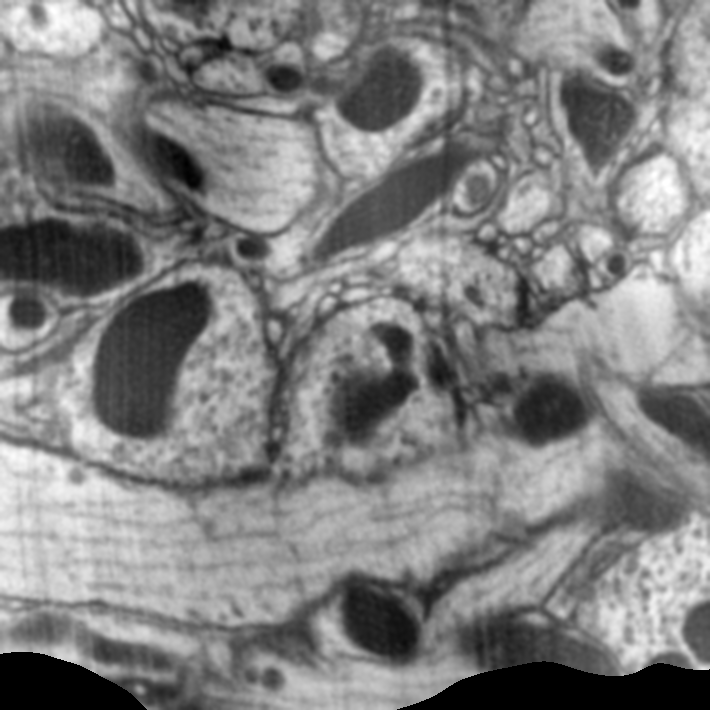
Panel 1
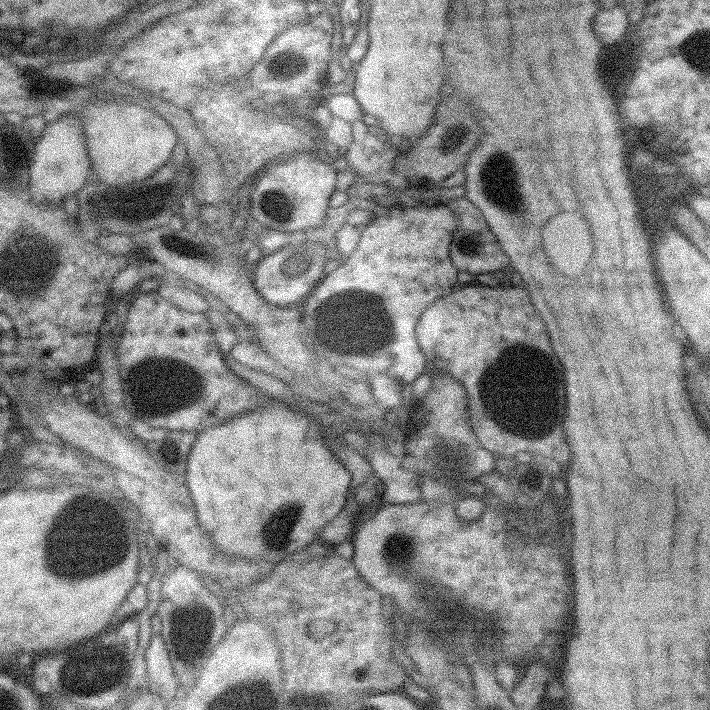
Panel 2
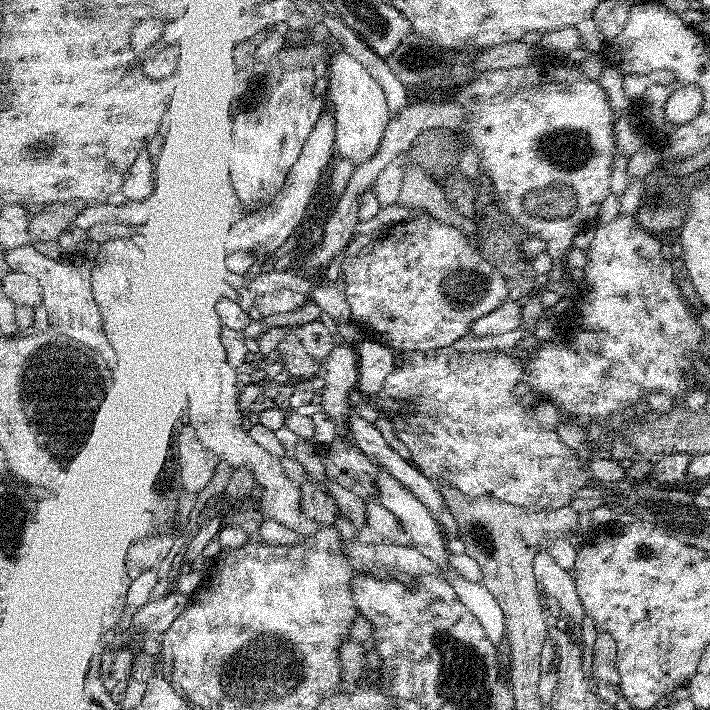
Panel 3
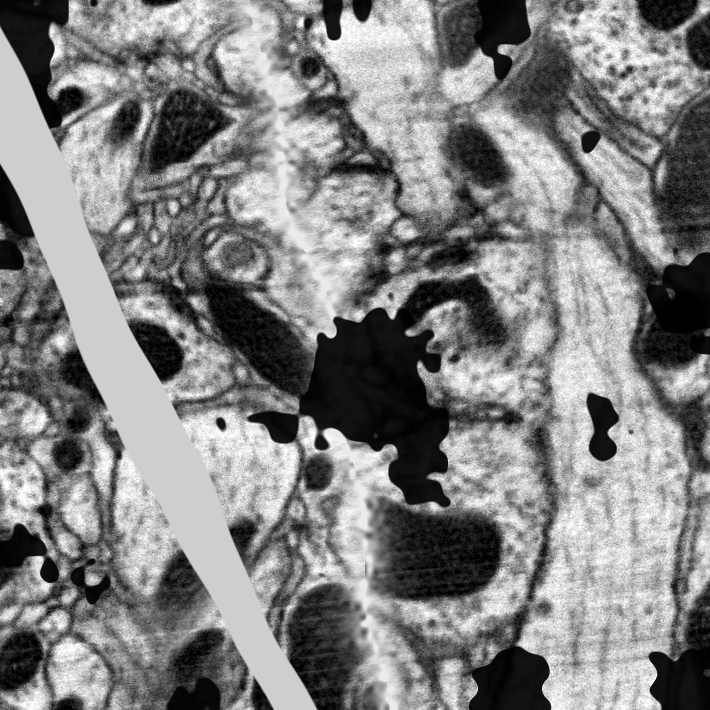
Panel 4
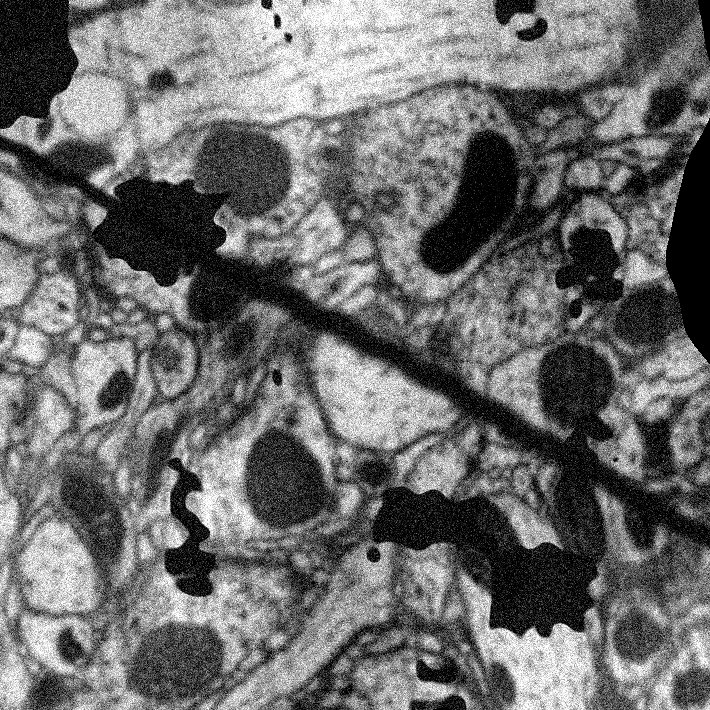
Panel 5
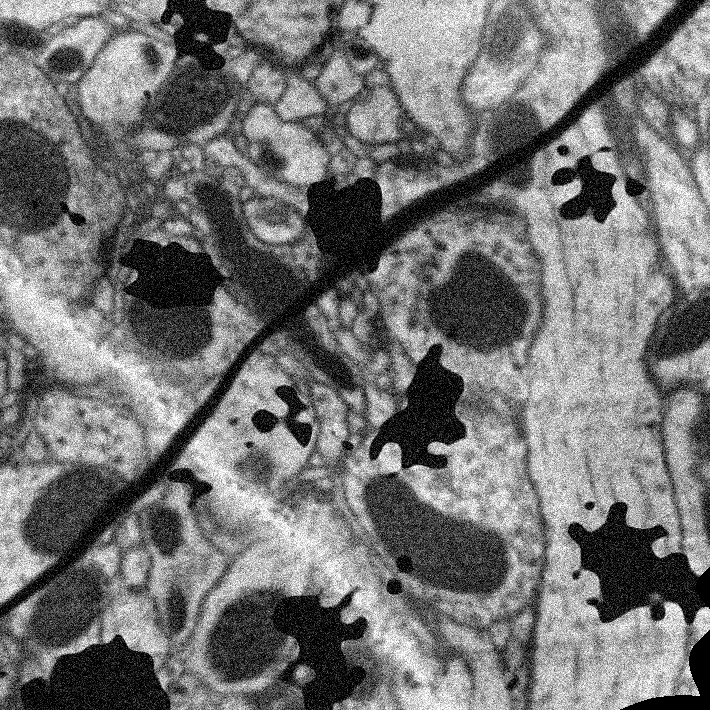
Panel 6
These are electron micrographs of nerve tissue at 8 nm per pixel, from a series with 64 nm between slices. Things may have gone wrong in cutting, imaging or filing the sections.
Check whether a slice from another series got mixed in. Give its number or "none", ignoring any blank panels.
3

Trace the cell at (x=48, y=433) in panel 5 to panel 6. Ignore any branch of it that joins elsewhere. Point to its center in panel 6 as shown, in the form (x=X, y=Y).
(x=268, y=83)

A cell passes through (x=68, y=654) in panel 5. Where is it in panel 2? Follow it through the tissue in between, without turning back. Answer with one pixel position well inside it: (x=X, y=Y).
(x=61, y=170)

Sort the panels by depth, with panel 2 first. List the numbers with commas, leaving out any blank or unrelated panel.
2, 5, 6, 1, 4

